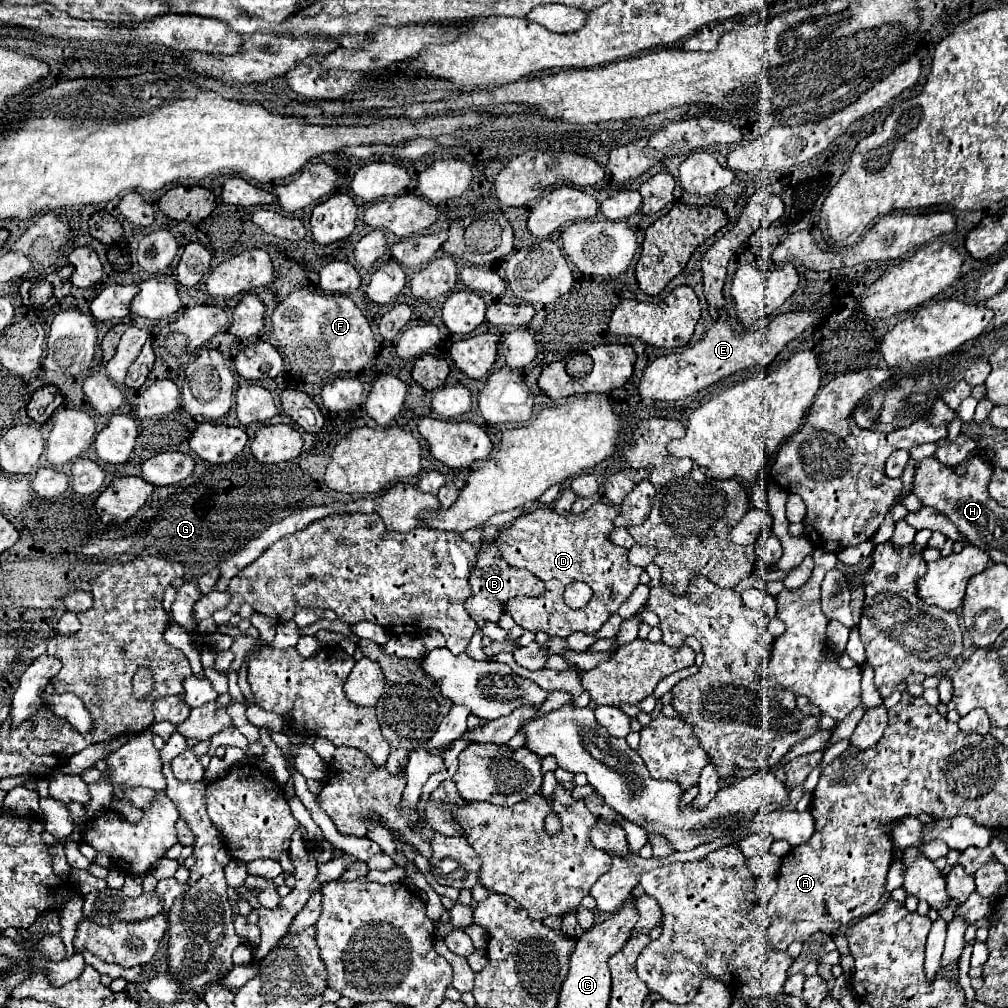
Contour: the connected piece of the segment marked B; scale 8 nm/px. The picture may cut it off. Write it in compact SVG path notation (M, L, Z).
M496 539L480 545L480 549L476 551L476 567L470 573L472 595L466 601L466 609L472 615L472 619L478 623L478 627L482 627L484 621L500 621L508 601L518 595L532 595L532 597L544 595L544 583L538 581L534 575L530 575L534 581L528 581L528 575L530 573L526 573L524 569L514 569L508 563L504 563L502 555L498 553Z

